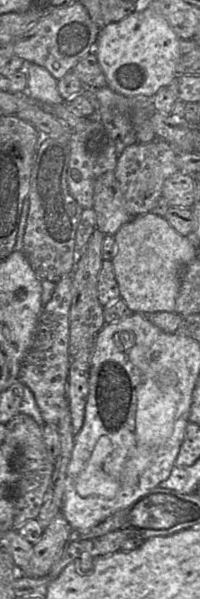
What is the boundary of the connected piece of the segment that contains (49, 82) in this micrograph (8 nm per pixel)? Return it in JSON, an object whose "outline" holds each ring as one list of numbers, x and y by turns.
{"outline":[[25,62,27,73,26,92,39,103,60,104,65,100,57,90,57,79,44,67,32,62]]}

